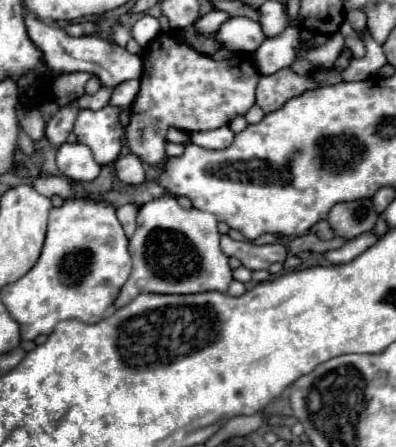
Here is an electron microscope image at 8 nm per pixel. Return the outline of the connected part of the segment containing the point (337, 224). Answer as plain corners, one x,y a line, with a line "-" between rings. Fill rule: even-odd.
363,198
363,200
335,204
331,208
327,220
329,220
335,236
339,236
343,240
351,240
363,232
373,230
377,218
379,218
379,212
375,210
373,200

